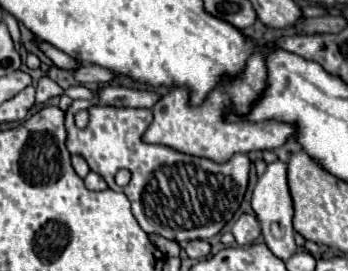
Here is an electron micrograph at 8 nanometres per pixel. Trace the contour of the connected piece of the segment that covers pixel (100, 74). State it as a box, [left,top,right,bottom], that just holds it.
[73,64,115,86]

